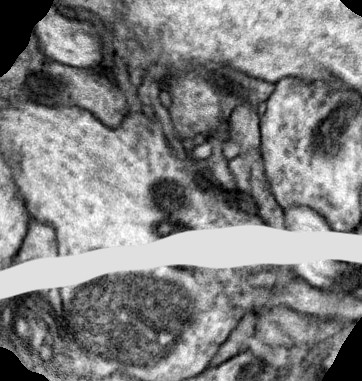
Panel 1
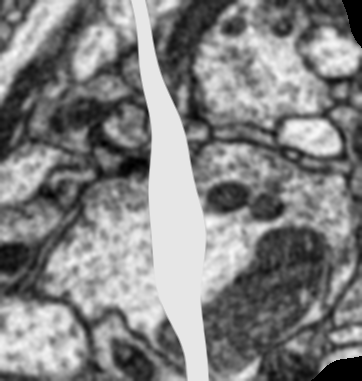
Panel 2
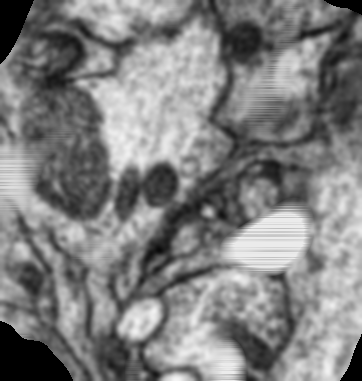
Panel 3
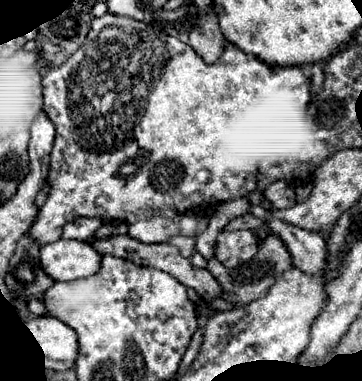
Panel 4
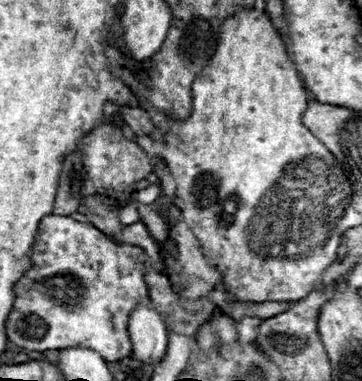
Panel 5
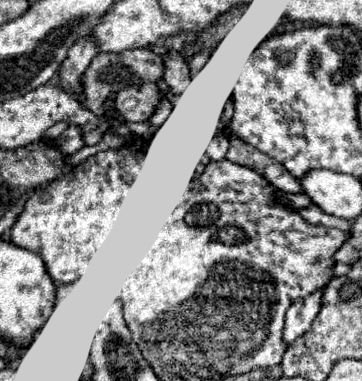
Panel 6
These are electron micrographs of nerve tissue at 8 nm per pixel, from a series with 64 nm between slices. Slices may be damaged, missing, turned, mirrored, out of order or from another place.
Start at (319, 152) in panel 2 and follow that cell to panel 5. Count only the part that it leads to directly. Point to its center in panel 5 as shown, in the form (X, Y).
(149, 337)

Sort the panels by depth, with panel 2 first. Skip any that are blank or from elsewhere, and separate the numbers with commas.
2, 6, 4, 3, 1, 5

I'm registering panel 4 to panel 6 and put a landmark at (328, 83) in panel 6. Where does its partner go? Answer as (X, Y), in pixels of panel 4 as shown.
(117, 353)

